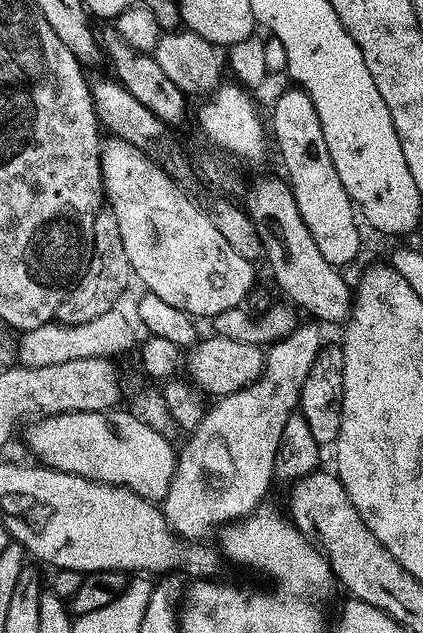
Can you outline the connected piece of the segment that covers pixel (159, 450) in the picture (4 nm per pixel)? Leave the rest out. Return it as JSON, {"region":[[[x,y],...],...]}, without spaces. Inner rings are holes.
{"region":[[[122,407],[96,412],[70,412],[39,418],[29,424],[26,441],[29,449],[39,458],[43,466],[60,472],[75,473],[89,480],[102,482],[105,485],[116,485],[134,492],[151,502],[161,502],[172,483],[176,449],[170,446],[171,438],[160,431],[154,431],[145,423]]]}

